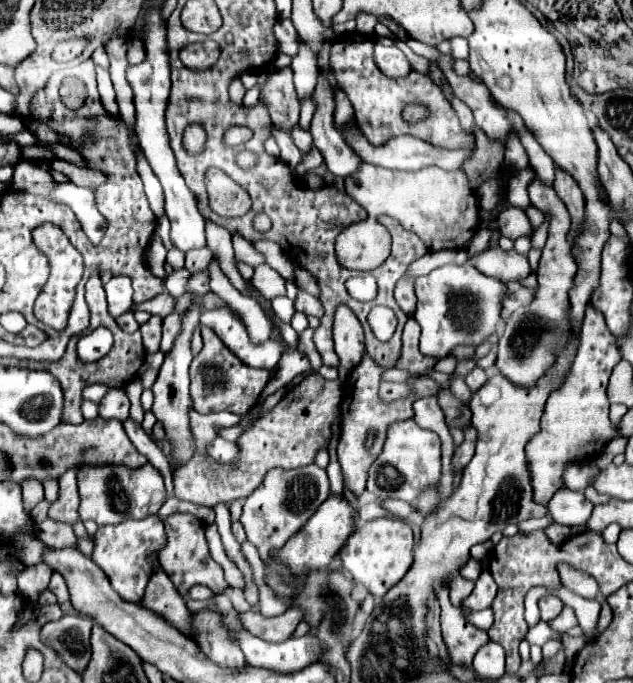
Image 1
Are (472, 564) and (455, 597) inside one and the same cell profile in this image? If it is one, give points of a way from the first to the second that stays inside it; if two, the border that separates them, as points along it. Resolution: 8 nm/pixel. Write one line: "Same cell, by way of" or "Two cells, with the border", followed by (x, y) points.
Two cells, with the border (459, 571), (463, 578), (467, 578), (467, 580), (473, 581), (475, 583)

